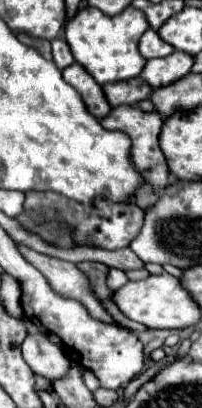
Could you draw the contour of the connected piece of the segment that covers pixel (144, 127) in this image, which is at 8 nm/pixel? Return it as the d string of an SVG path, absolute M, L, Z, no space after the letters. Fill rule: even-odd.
M117 106L101 120L103 128L121 130L131 138L131 142L133 142L131 160L133 160L135 168L139 170L139 174L145 178L145 182L153 186L153 190L163 188L167 184L167 178L169 178L167 162L165 162L165 156L159 148L159 142L157 142L159 132L161 132L161 124L163 124L163 118L157 112L143 112L137 106Z

